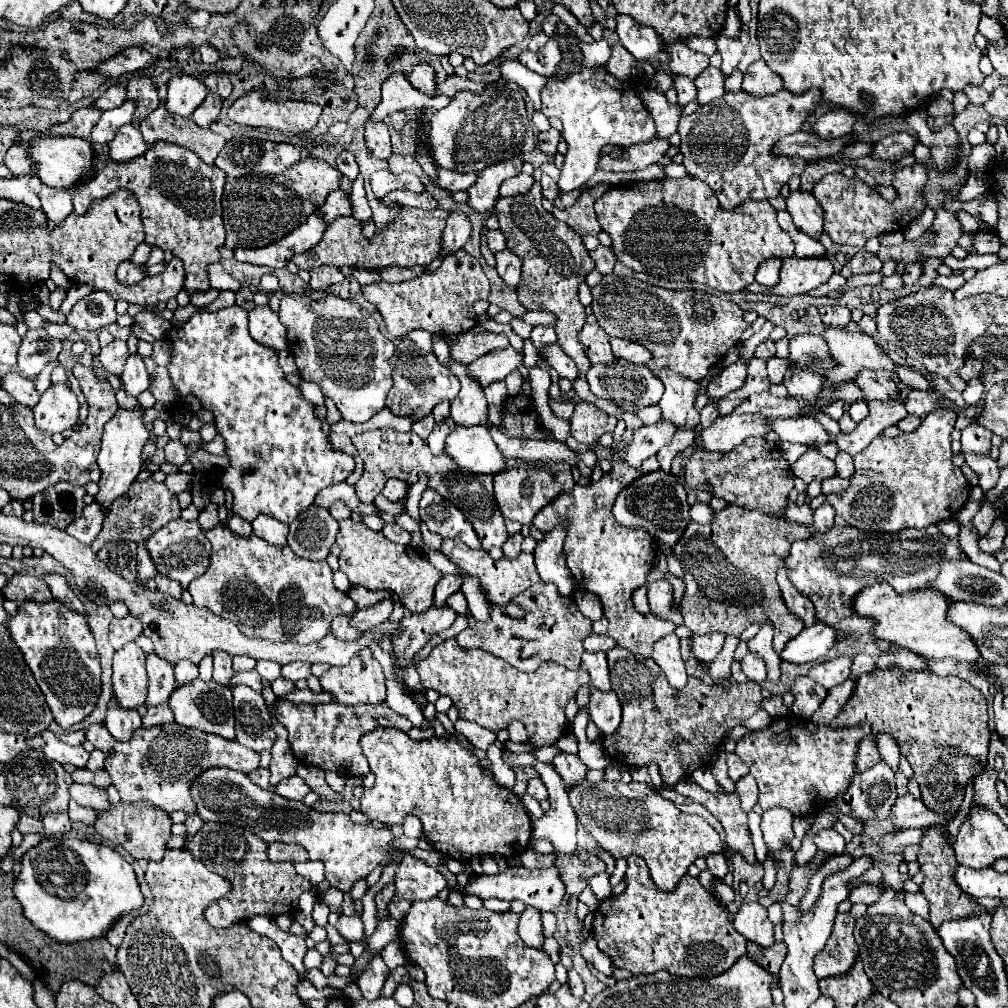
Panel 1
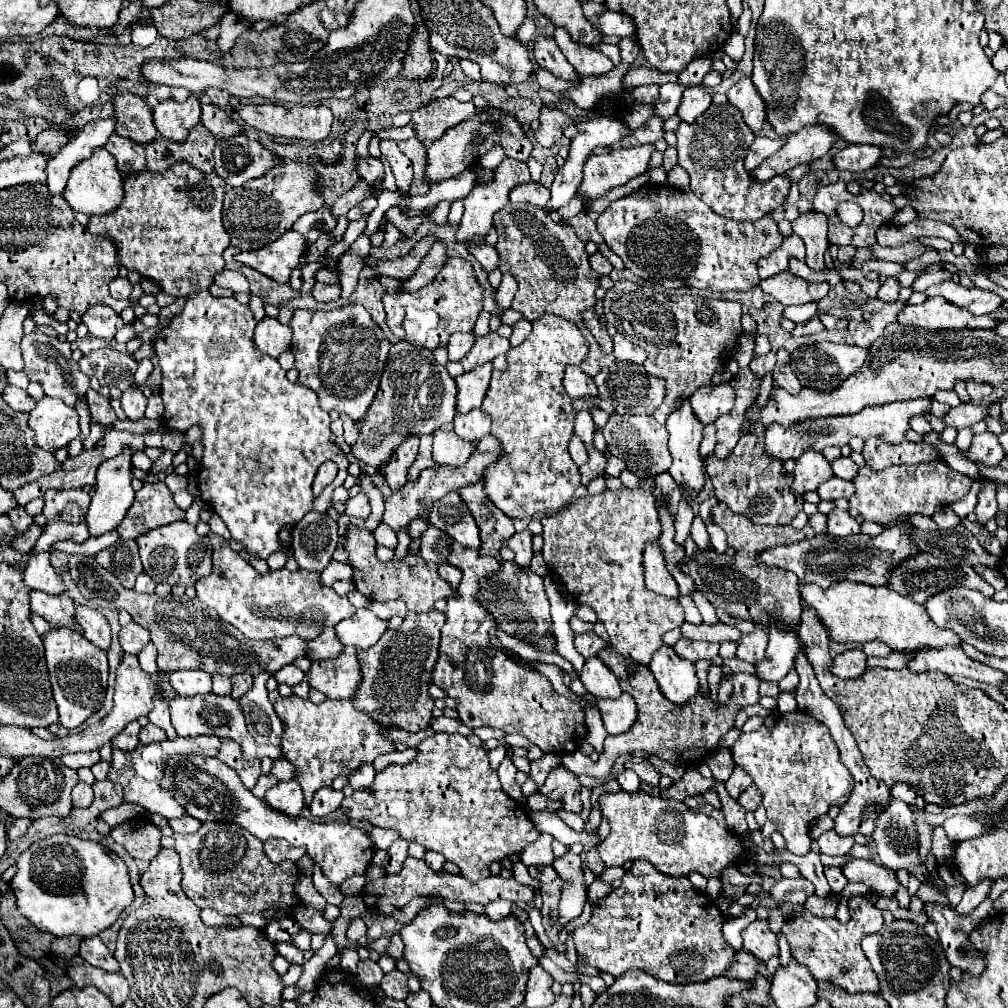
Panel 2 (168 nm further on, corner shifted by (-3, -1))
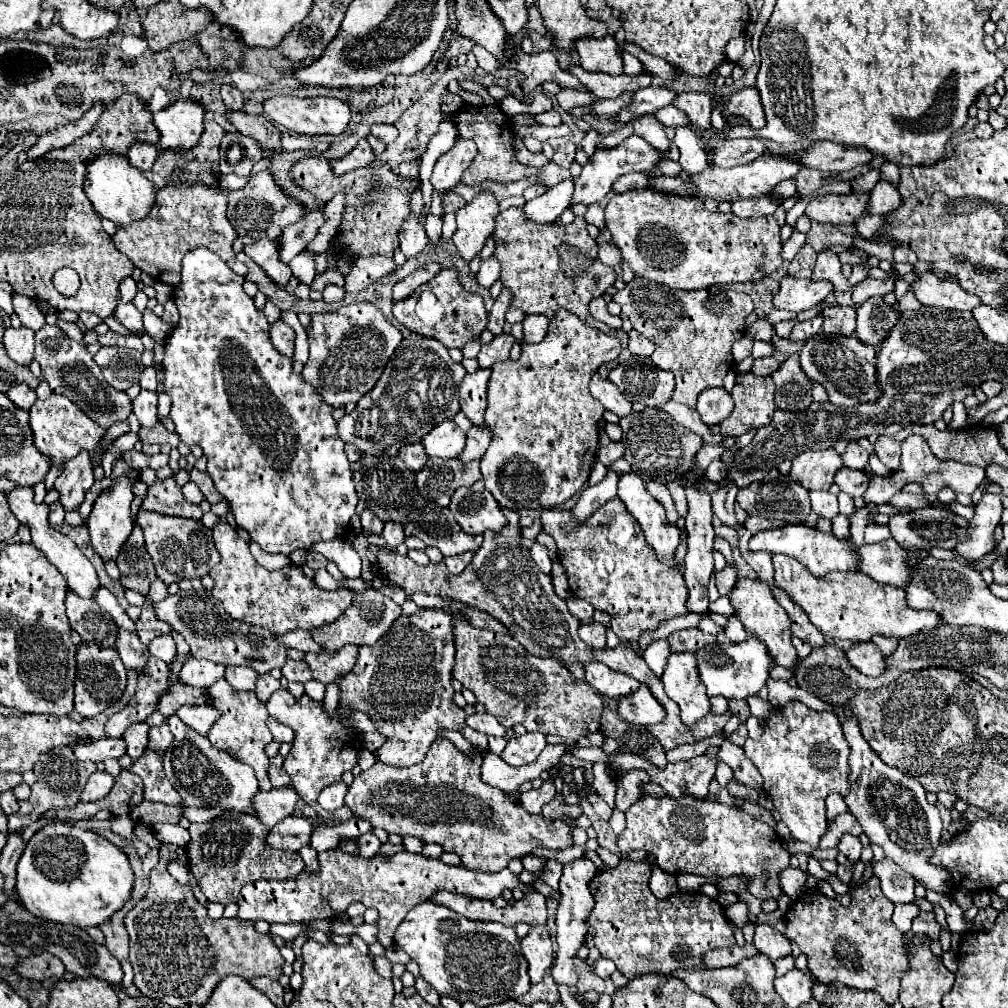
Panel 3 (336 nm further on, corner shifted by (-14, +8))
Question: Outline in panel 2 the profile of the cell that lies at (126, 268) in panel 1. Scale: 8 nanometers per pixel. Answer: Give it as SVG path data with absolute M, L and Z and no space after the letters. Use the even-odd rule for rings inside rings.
M116 277L110 283L110 295L116 299L128 299L132 293L132 283L128 281L128 277Z

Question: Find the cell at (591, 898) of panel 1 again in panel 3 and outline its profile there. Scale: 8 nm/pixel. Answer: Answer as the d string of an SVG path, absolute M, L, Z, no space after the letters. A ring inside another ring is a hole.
M575 860L565 864L563 868L563 876L561 876L561 900L559 900L559 908L557 908L557 960L553 966L553 980L555 984L565 984L565 986L573 986L577 984L577 974L573 970L573 958L577 950L583 945L585 941L585 918L593 908L593 894L589 890L589 882L591 878L597 874L597 866L587 860Z

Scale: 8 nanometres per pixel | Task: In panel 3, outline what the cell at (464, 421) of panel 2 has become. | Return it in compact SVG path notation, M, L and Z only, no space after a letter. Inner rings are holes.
M479 426L479 428L471 428L467 430L467 440L465 440L465 448L459 454L459 460L463 460L465 464L471 460L481 460L485 450L489 448L489 440L491 440L491 432L487 426Z

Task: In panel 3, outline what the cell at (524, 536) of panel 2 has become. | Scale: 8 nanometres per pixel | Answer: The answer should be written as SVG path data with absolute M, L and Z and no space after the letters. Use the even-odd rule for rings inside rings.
M535 542L533 548L531 548L531 556L533 556L533 560L537 562L539 570L545 572L545 574L549 574L549 570L551 570L551 560L549 560L549 552L547 552L547 548Z

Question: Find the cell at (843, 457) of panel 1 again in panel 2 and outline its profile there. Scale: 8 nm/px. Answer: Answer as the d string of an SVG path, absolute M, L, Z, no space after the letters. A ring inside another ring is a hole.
M838 457L838 459L832 463L832 471L834 471L836 477L846 479L846 481L852 481L852 479L856 477L858 465L856 465L850 457Z

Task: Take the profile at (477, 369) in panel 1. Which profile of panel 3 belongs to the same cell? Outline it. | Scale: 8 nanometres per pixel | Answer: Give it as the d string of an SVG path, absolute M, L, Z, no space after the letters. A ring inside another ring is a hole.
M477 370L473 374L467 374L463 378L463 384L459 388L459 402L461 412L471 420L473 426L483 424L483 414L487 406L487 382L489 382L491 370Z

